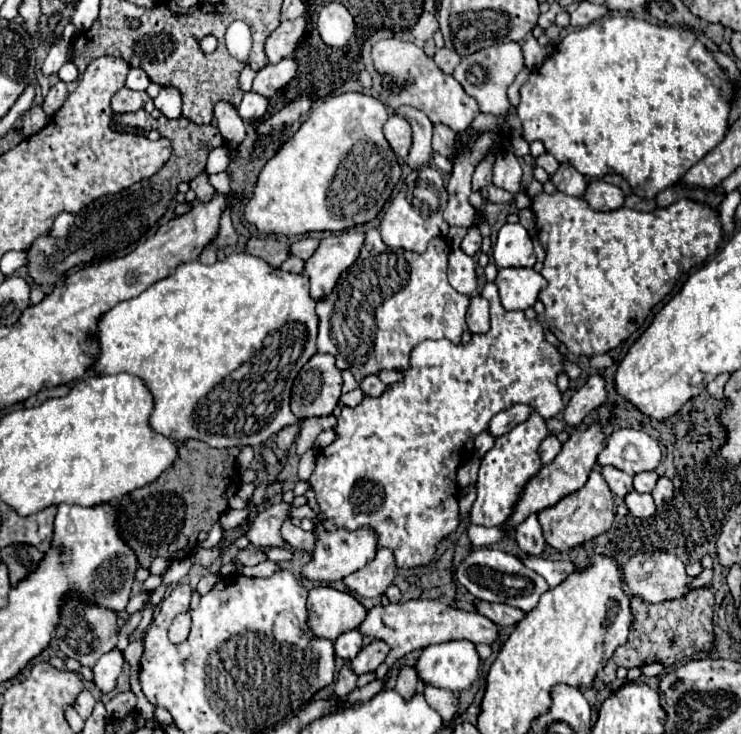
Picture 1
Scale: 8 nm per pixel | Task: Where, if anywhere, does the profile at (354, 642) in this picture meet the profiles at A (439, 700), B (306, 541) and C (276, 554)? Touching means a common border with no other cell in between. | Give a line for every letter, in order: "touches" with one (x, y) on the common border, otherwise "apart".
A: apart
B: apart
C: apart

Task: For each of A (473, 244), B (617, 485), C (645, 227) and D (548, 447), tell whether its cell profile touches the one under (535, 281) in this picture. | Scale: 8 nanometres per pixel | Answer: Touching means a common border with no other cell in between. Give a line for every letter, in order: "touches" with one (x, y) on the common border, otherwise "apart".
A: apart
B: apart
C: touches (545, 286)
D: apart

